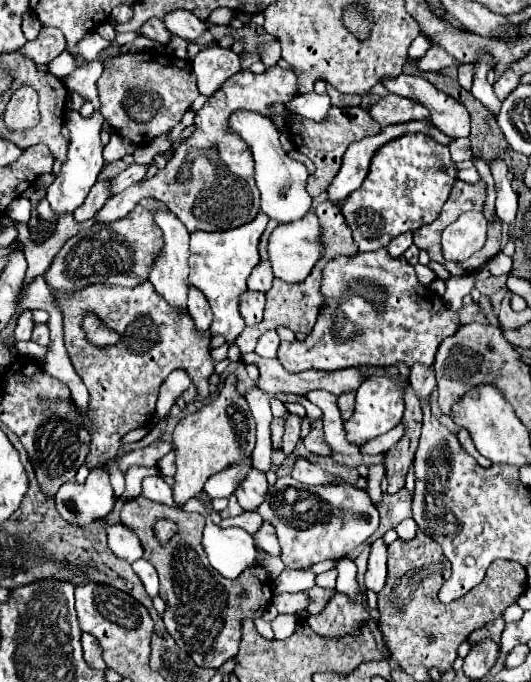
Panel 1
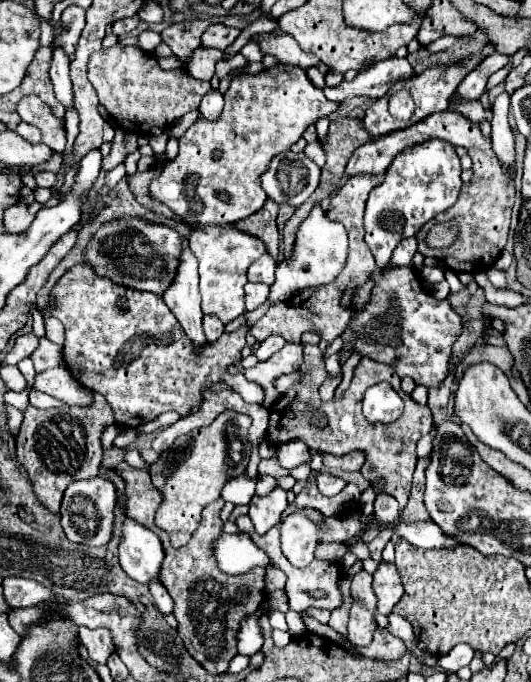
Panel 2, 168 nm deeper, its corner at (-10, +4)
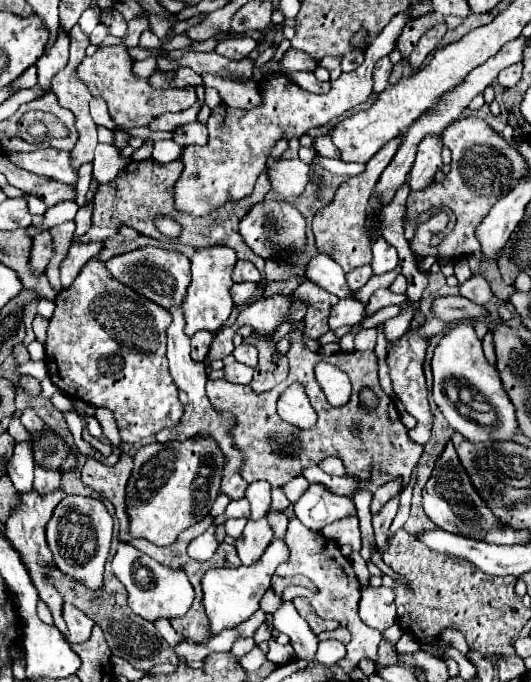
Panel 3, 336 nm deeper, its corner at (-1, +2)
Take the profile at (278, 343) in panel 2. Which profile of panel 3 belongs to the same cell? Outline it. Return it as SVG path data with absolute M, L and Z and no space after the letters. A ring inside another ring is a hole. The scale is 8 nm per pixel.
M241 344L233 350L233 356L237 358L237 362L243 362L243 364L249 364L249 366L257 366L259 358L257 358L257 348L255 346L249 346L249 344Z

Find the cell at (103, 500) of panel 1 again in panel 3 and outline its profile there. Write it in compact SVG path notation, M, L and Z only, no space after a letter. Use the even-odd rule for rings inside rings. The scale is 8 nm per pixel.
M65 496L53 510L53 518L47 526L47 542L53 552L53 562L71 578L83 582L95 590L103 584L103 566L111 546L113 518L105 504L93 496Z

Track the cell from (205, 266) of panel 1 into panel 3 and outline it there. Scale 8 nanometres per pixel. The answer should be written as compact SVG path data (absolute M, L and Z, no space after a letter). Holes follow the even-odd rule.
M209 246L209 248L195 248L191 258L191 284L187 288L185 298L185 334L193 336L197 330L219 330L233 310L231 300L231 286L233 286L233 268L237 262L237 254L233 248L227 246Z

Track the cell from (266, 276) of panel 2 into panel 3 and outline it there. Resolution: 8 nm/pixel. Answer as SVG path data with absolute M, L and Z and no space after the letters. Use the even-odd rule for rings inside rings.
M239 260L237 266L235 266L235 270L233 270L233 280L235 280L235 282L255 282L255 284L259 284L261 274L259 274L259 270L255 268L253 262L249 262L249 260Z

